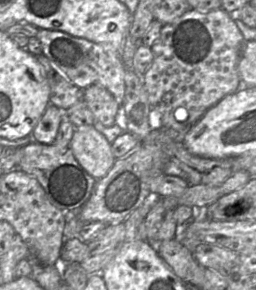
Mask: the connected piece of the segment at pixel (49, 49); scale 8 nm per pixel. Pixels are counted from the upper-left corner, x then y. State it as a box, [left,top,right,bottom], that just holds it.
[37,29,126,105]

